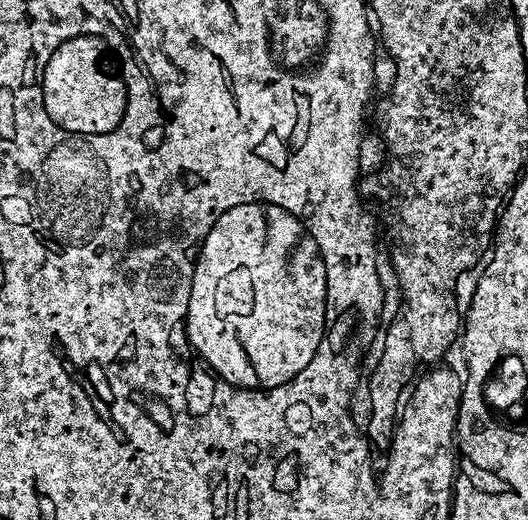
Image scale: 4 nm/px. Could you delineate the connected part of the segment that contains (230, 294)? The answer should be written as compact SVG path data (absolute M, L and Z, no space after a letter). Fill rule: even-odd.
M276 201L276 204L265 203L245 203L243 207L234 207L234 211L230 211L223 217L223 219L215 225L216 233L212 233L212 237L208 237L208 249L204 249L204 261L200 261L198 272L196 272L196 278L192 280L192 290L190 291L190 303L188 304L188 316L186 318L186 328L188 330L188 343L192 346L193 350L197 354L200 353L203 364L207 366L209 370L215 376L219 377L221 381L228 381L231 385L237 386L241 389L273 389L279 385L287 385L288 381L293 377L293 374L304 367L308 363L310 353L314 352L314 345L318 345L318 338L321 335L322 329L320 327L320 313L322 313L322 301L324 299L324 263L320 261L326 261L326 257L318 259L318 255L314 253L314 259L308 257L308 251L302 251L302 243L300 241L312 241L316 249L321 247L321 243L318 240L314 231L307 226L307 221L300 214L295 214L292 211L286 211L285 205L280 205L280 201ZM314 261L314 269L304 269L306 265L298 265L298 263L310 263ZM234 309L254 309L254 311L264 311L270 319L270 325L274 325L274 317L276 317L276 341L236 341L234 337L226 337L226 329L212 329L212 313L228 313L228 311L234 311Z

